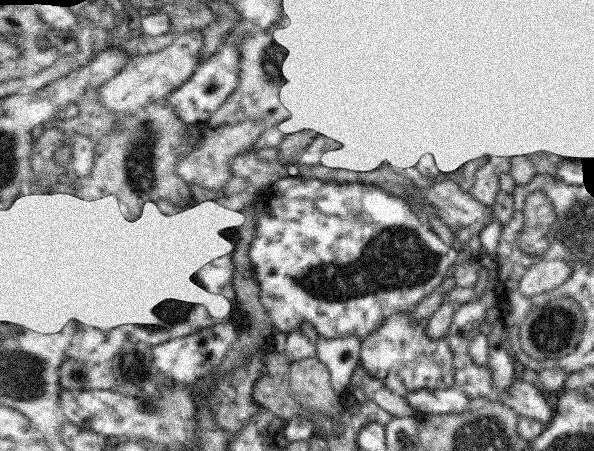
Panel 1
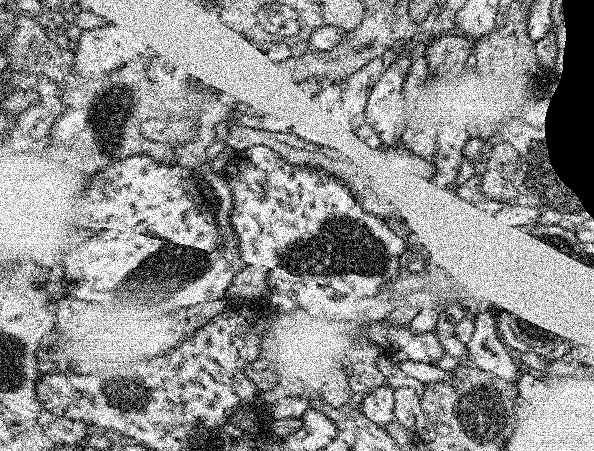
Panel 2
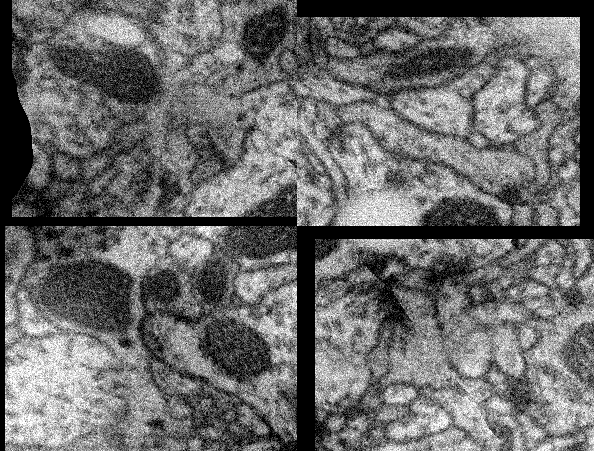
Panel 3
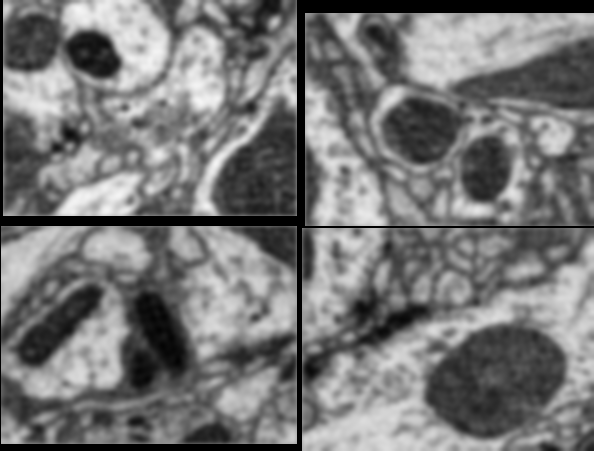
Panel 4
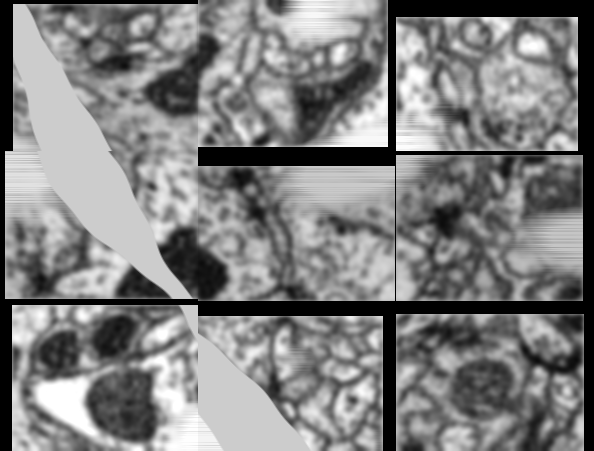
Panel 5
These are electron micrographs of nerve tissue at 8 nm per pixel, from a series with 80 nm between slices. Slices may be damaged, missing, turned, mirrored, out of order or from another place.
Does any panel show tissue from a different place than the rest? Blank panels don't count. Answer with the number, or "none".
4

